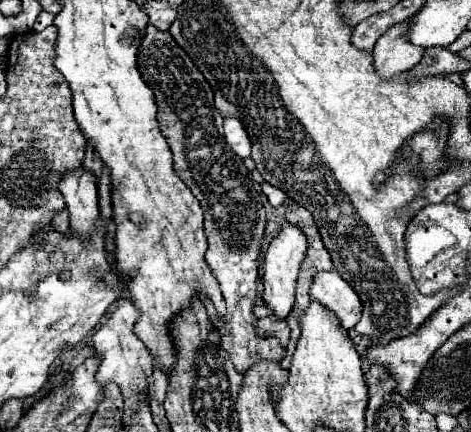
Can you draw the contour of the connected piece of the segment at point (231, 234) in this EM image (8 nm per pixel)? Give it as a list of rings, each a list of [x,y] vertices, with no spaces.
[[[147,27],[147,45],[139,51],[139,73],[155,93],[157,121],[165,135],[173,159],[175,173],[199,199],[205,213],[207,253],[205,261],[219,281],[227,303],[223,323],[217,321],[221,347],[229,353],[233,367],[243,375],[261,359],[281,363],[285,347],[277,339],[263,339],[255,333],[255,315],[251,313],[257,297],[257,257],[265,231],[265,209],[261,189],[249,181],[243,159],[231,153],[223,137],[223,117],[213,107],[213,89],[191,57],[169,37],[169,31]]]

